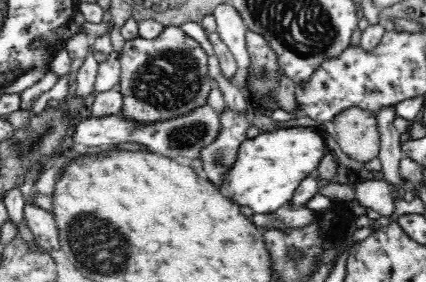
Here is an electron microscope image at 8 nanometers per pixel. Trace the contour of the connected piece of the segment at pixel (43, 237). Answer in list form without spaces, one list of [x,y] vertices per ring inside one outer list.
[[[34,203],[24,206],[24,219],[27,228],[34,235],[36,244],[45,252],[60,248],[57,227],[51,212],[38,207]]]

